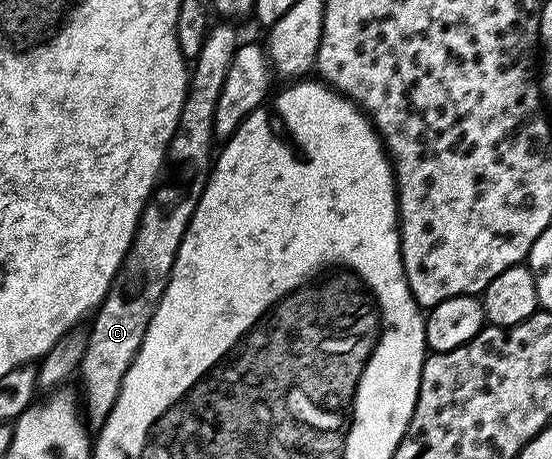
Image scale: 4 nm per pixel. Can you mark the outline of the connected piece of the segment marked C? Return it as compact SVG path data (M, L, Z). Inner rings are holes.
M217 24L210 28L203 39L203 51L199 51L196 61L191 65L183 111L179 111L179 123L175 127L175 135L171 135L167 154L167 169L173 174L166 185L165 182L158 184L149 196L133 236L133 245L127 251L113 286L92 314L93 325L88 326L89 338L79 370L79 389L83 394L84 416L93 427L104 425L115 407L115 399L119 399L123 379L135 355L139 355L139 347L143 347L143 335L147 335L147 327L151 327L159 299L163 299L163 291L167 291L179 243L209 182L209 172L213 170L215 107L223 92L223 82L227 80L227 67L231 67L231 59L239 44L236 31L229 26L232 24Z

